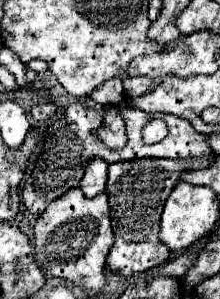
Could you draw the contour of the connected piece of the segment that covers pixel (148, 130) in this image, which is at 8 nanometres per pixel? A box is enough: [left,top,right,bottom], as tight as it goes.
[143,120,167,144]

